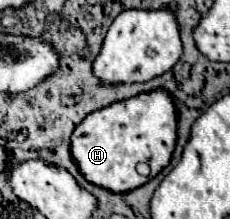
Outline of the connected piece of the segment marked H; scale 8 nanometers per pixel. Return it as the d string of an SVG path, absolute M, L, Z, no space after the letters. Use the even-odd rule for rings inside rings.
M157 89L89 113L89 117L85 117L85 121L81 121L73 131L69 153L85 181L113 193L127 193L145 185L169 165L177 141L175 127L177 117L173 99L167 91ZM137 163L147 163L151 167L151 175L141 177L135 171Z

